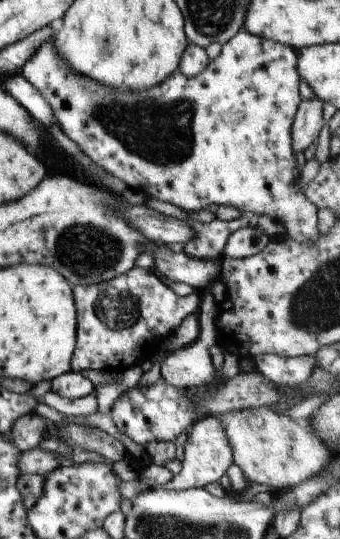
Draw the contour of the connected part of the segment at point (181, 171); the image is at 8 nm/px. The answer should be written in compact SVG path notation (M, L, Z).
M244 28L240 30L228 43L225 43L222 46L222 51L220 55L215 60L209 60L209 66L197 76L193 78L187 78L180 73L180 70L175 71L174 75L168 78L162 85L158 84L156 87L150 88L146 91L141 92L133 92L133 91L114 91L108 88L102 88L100 84L94 83L92 80L86 79L85 77L76 75L58 56L53 48L53 40L49 41L47 44L44 44L35 54L33 58L28 60L27 64L24 64L24 67L21 69L21 76L24 76L26 80L30 82L41 94L42 97L52 106L53 112L57 117L58 125L60 129L70 138L72 139L81 150L83 150L89 157L95 162L98 166L104 169L106 172L113 174L118 177L120 180L123 180L130 189L138 192L142 192L146 196L155 197L156 199L165 201L166 203L171 203L176 207L179 207L182 211L186 213L198 213L202 211L204 208L207 208L210 204L217 205L229 205L233 208L236 208L242 215L257 215L264 216L270 218L272 221L277 221L279 224L284 226L284 229L287 231L286 235L292 239L296 240L300 243L311 243L312 241L316 241L319 238L319 227L318 227L318 212L319 209L312 203L308 201L308 198L305 196L304 190L302 190L299 185L301 184L301 169L298 166L298 160L296 159L296 152L293 148L293 123L295 120L295 115L297 114L297 109L301 104L301 97L299 92L299 73L297 68L297 52L298 50L291 48L290 46L285 46L281 43L274 43L270 40L262 39L258 36L253 36L246 32Z

